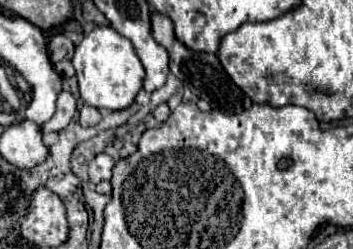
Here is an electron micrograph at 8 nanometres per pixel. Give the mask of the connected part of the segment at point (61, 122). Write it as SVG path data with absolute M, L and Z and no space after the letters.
M61 91L59 97L57 97L57 111L47 123L43 123L43 133L65 129L69 125L69 121L73 119L75 111L77 111L75 97L69 91Z

